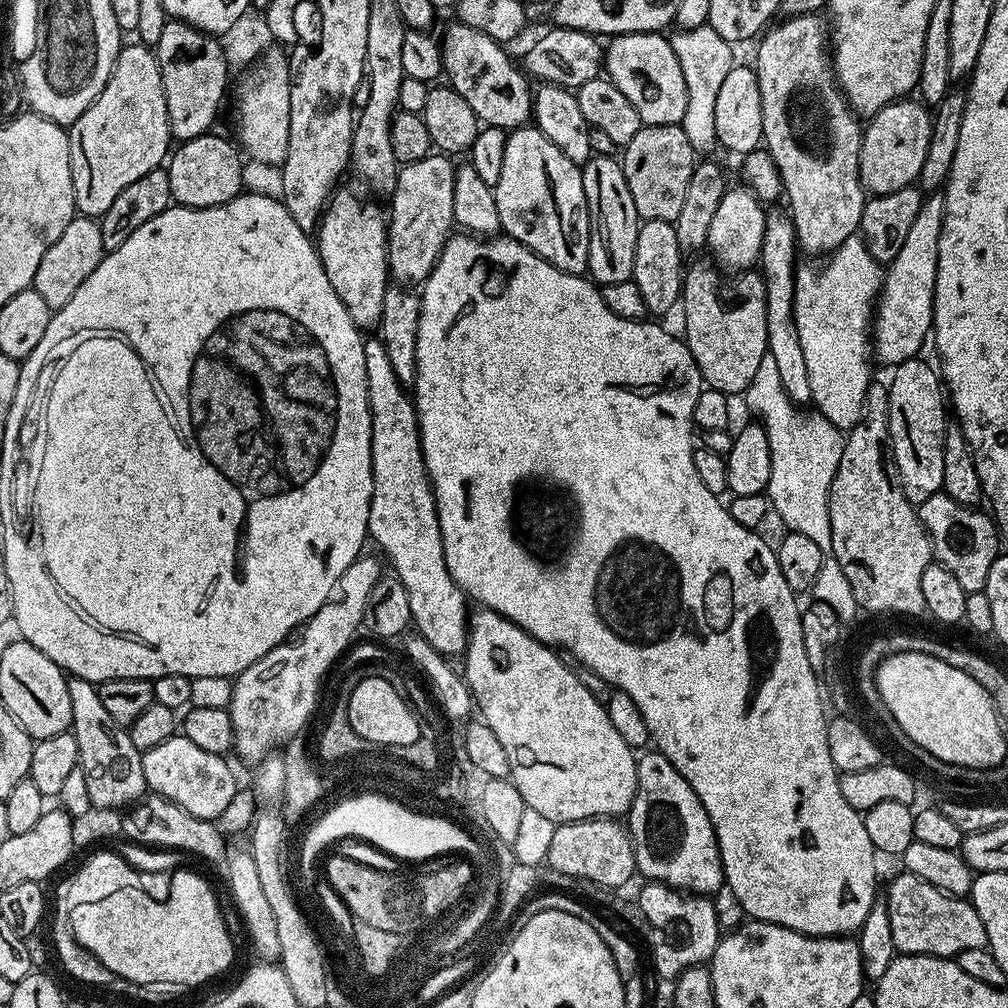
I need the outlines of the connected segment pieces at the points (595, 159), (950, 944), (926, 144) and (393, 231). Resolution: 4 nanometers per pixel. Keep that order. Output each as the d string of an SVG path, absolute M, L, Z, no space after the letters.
M593 155L582 165L582 171L590 222L588 272L591 279L600 286L631 280L634 270L634 246L638 242L638 230L642 221L638 210L634 210L630 186L626 186L623 163L615 155Z
M900 870L888 884L886 903L890 914L890 931L894 934L894 946L897 953L905 956L943 956L954 958L962 954L962 950L978 950L988 948L986 926L982 926L982 918L978 918L978 910L967 899L951 896L938 886L930 886L930 882L922 882L914 874Z
M905 98L878 110L863 125L860 181L865 193L889 196L919 181L922 162L926 162L926 150L930 147L932 118L933 113L919 99Z
M431 154L418 162L410 162L403 165L397 174L397 184L390 195L392 201L392 209L387 209L386 215L388 218L388 270L391 279L401 286L420 286L428 279L428 275L434 270L434 266L438 262L438 258L442 254L442 250L446 246L449 236L454 232L454 174L456 173L456 164L453 163L447 155L444 154Z

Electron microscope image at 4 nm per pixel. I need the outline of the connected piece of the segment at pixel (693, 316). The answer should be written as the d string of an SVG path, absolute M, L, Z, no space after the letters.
M711 259L696 260L687 265L682 289L684 308L684 332L682 339L700 371L701 381L707 387L724 393L729 398L747 392L764 355L768 354L766 334L766 302L764 301L764 277L759 271L749 270L739 274L721 274Z

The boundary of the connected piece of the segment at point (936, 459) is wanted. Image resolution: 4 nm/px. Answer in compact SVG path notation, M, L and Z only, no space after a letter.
M921 358L904 360L891 369L892 380L888 385L888 438L890 441L890 459L896 466L896 475L900 477L900 485L911 504L919 506L930 498L930 494L941 491L942 482L942 446L944 445L944 408L946 412L946 392L942 387L941 377L937 369L932 368Z

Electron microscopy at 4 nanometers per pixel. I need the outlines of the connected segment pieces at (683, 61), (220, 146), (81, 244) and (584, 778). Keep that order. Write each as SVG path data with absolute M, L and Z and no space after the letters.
M708 23L697 28L681 28L673 33L670 36L672 49L678 58L678 66L682 66L682 78L686 78L686 114L680 127L686 138L690 138L690 146L697 154L708 154L704 152L717 147L714 105L718 103L718 90L722 87L726 74L730 74L734 67L733 45Z
M205 134L193 140L185 140L179 145L177 152L175 149L171 153L166 167L170 178L170 194L177 205L209 208L230 202L235 196L241 195L245 163L241 149L231 139L228 141L224 136L212 135Z
M78 214L70 226L62 230L58 242L42 254L42 262L38 262L38 274L34 274L31 287L46 301L46 306L54 310L66 306L66 302L74 298L78 286L82 286L82 282L86 282L86 278L90 278L90 274L94 274L94 270L104 261L105 255L99 219Z
M480 608L471 613L468 622L468 647L462 653L462 661L464 660L462 675L467 683L468 691L472 693L475 707L484 715L481 716L483 723L488 724L490 730L494 730L498 742L502 742L502 747L506 749L506 758L510 758L508 776L518 790L518 794L522 794L526 808L538 810L538 814L550 818L557 825L579 820L623 817L632 807L632 799L636 793L637 753L630 746L626 746L626 742L622 742L618 730L614 730L608 717L607 707L600 704L598 698L594 698L594 694L590 694L590 690L586 690L586 686L582 686L575 671L571 667L568 669L555 655L559 656L549 645L538 642L530 634L526 634L526 630L519 628L517 624L510 622L502 614L491 612L488 608Z

